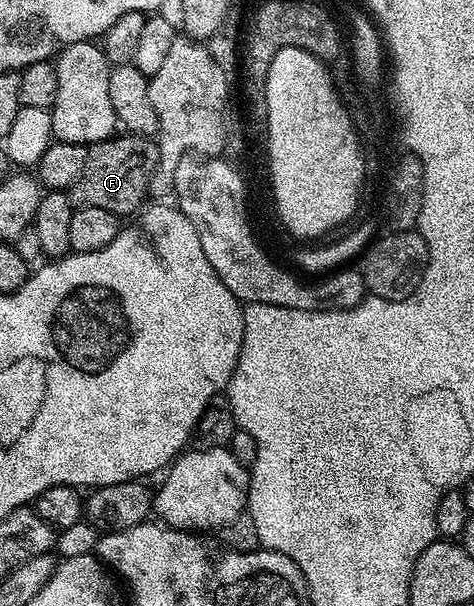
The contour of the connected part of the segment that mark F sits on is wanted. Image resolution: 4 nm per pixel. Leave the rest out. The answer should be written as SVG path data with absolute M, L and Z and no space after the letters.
M125 132L122 135L122 138L114 136L88 147L87 164L83 164L79 180L71 187L74 207L107 208L107 212L118 216L133 216L142 209L141 201L145 193L150 193L153 175L157 172L157 143L153 138L144 138L138 134Z

